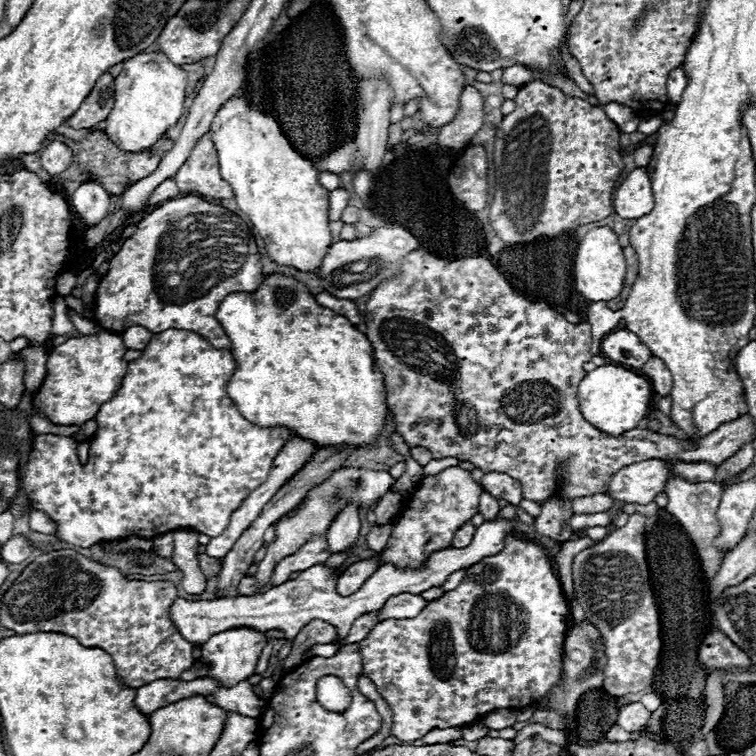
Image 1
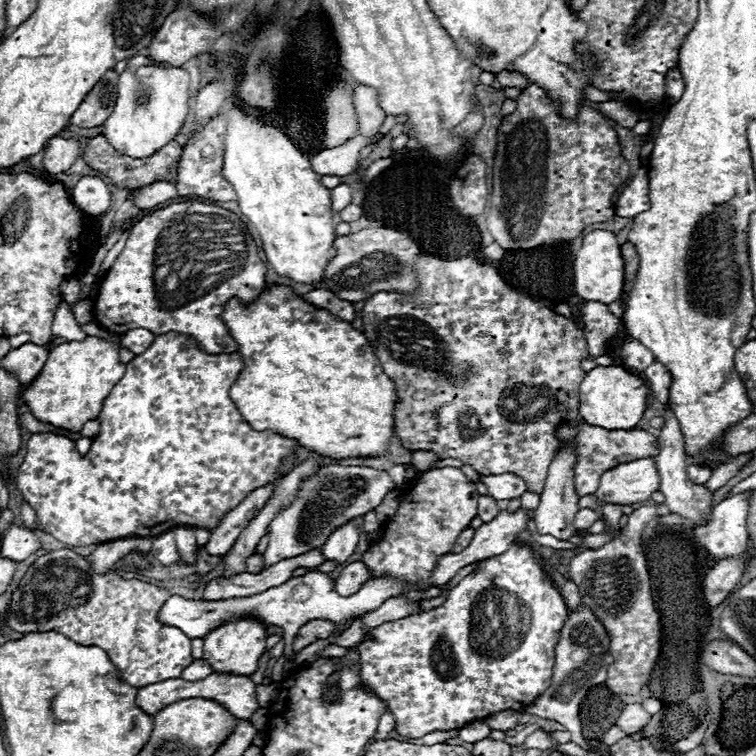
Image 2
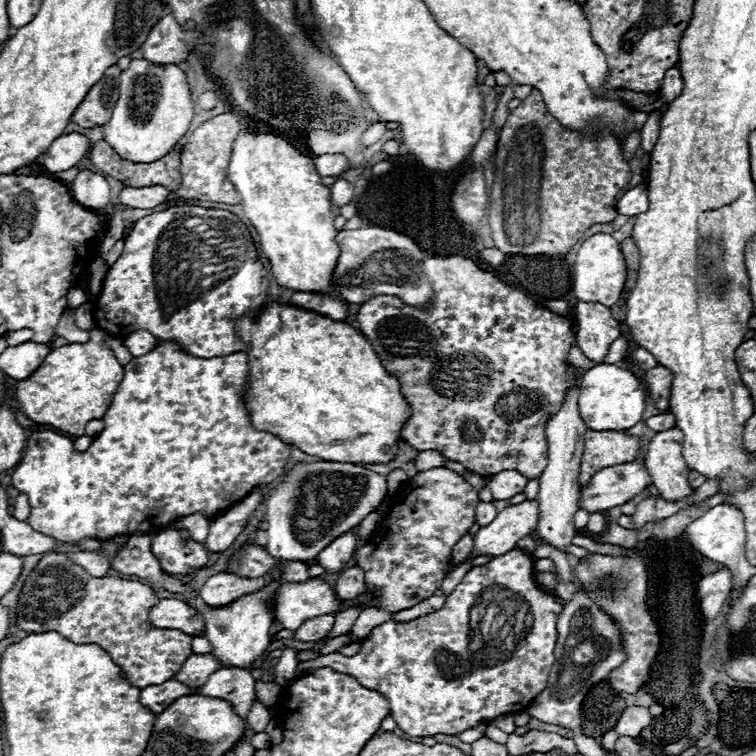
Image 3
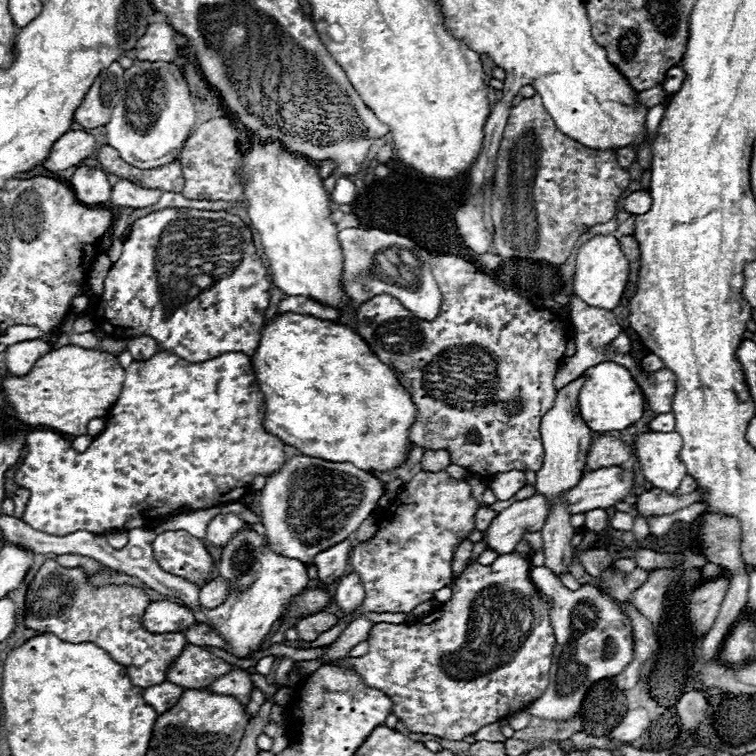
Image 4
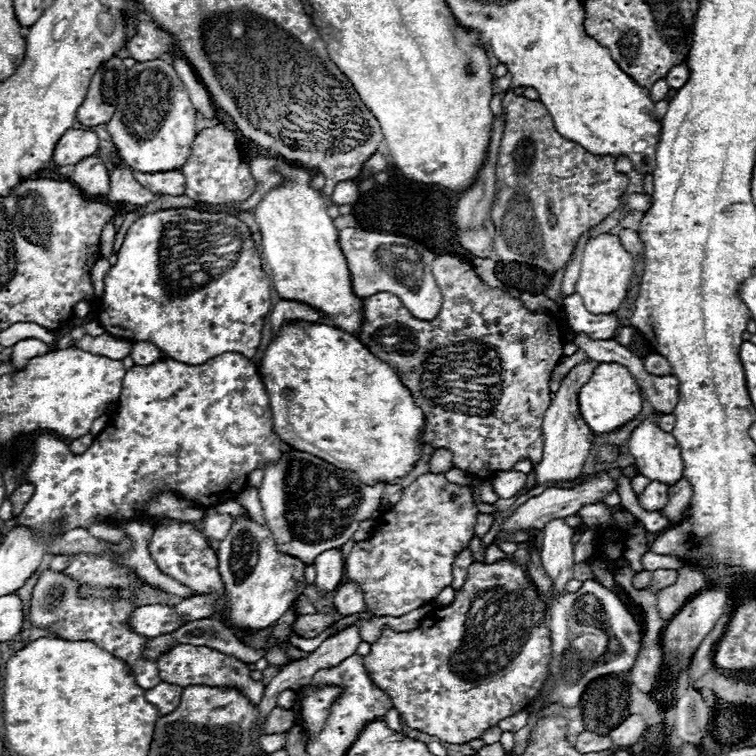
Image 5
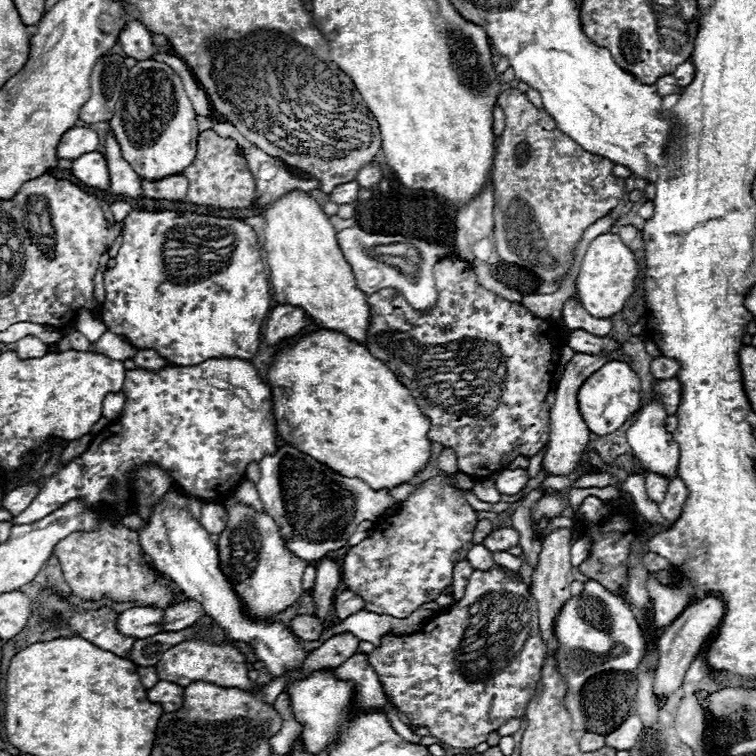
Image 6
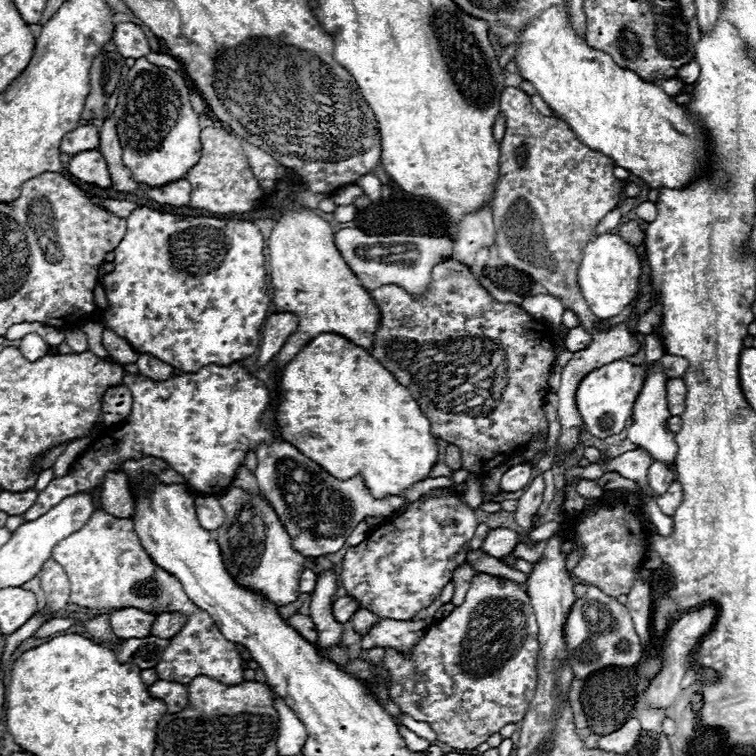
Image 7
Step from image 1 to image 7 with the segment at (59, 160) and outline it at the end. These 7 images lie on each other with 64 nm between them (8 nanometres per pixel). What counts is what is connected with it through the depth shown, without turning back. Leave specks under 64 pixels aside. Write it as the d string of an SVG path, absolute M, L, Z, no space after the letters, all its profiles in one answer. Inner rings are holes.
M92 124L78 126L72 134L64 136L64 142L60 144L62 154L78 154L80 150L94 150L100 144L100 134L98 128Z

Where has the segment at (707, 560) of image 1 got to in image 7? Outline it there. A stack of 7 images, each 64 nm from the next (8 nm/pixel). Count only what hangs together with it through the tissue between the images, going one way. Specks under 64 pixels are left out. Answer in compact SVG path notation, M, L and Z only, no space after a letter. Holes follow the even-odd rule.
M654 362L652 370L646 376L646 382L636 398L636 404L632 408L632 426L628 428L628 440L632 440L636 446L648 450L654 460L662 460L668 466L672 466L678 448L674 442L674 432L668 430L668 418L670 418L670 412L666 406L666 382L668 380L670 378L662 372L660 362Z

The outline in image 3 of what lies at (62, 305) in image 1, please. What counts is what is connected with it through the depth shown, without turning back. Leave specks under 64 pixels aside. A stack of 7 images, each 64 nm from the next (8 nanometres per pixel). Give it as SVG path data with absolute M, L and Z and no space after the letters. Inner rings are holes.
M64 310L64 314L60 316L60 322L56 324L56 336L66 338L70 344L78 342L78 344L86 344L90 340L90 332L88 330L80 330L74 324L74 310Z

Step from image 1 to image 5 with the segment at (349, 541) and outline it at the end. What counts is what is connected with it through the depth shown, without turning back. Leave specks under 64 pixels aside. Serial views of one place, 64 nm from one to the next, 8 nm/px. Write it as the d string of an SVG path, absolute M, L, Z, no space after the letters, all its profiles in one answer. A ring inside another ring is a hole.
M326 550L314 560L316 568L316 590L322 598L334 592L344 580L344 558L340 550Z

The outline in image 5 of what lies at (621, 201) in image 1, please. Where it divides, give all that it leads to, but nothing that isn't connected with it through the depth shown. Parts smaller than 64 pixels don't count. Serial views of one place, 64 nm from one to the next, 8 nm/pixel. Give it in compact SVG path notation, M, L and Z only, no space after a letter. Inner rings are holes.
M630 194L628 198L626 198L626 204L632 208L632 210L640 210L640 212L644 212L644 210L648 210L650 208L650 196L646 196L646 194Z

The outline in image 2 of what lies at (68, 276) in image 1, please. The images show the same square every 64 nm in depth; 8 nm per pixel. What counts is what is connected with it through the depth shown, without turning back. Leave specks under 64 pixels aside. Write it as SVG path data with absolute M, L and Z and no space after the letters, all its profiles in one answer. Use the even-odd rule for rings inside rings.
M70 278L70 280L64 282L64 286L62 286L62 298L64 298L64 302L68 302L68 304L76 304L78 300L82 300L80 292L82 292L82 286L80 286L80 282L78 282L76 278Z

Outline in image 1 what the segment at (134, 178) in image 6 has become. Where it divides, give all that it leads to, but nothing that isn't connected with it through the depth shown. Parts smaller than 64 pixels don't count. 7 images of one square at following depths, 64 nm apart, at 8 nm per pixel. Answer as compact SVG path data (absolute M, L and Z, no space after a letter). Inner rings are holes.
M172 178L164 180L160 186L156 186L156 190L150 194L150 198L146 200L146 206L154 206L154 204L160 204L160 202L166 202L166 200L172 200L176 198L180 192L178 192L178 186Z

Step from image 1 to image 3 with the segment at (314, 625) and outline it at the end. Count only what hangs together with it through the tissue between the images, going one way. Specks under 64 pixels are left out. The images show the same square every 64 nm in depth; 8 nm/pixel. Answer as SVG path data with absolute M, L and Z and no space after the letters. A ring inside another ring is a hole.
M322 614L322 616L316 616L316 618L310 618L306 620L294 634L296 640L304 640L304 642L314 642L314 640L320 640L322 636L326 636L332 626L334 626L336 618L332 614Z

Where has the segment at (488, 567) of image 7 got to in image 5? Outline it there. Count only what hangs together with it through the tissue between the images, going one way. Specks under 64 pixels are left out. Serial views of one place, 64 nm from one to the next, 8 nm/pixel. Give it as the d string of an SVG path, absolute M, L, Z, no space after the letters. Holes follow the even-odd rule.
M472 538L472 542L470 542L470 552L472 552L472 562L486 564L486 562L484 562L484 552L486 552L486 548L482 546L482 542L480 542L478 538Z

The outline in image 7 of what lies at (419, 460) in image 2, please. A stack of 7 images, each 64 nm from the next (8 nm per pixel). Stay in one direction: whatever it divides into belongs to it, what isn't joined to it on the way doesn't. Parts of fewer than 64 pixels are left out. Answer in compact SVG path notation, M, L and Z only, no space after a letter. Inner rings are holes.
M450 444L450 446L446 448L444 460L446 460L446 464L448 464L452 470L460 470L460 468L462 468L462 454L460 454L460 448L454 446L454 444Z

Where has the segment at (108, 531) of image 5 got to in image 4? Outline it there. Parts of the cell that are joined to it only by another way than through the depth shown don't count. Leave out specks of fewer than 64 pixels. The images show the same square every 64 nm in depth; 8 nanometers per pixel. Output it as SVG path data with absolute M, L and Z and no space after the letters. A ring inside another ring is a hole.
M113 531L110 534L105 534L108 543L115 549L123 548L128 542L128 535L126 531Z

